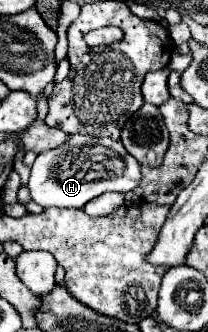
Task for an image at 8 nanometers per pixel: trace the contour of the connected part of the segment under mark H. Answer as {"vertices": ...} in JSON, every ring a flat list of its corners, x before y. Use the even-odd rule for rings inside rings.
{"vertices":[[71,134,59,148,41,152,31,166,29,192,31,200,43,208,83,208,103,192,131,192,141,180,139,162,125,152,121,142,111,138,93,138]]}

